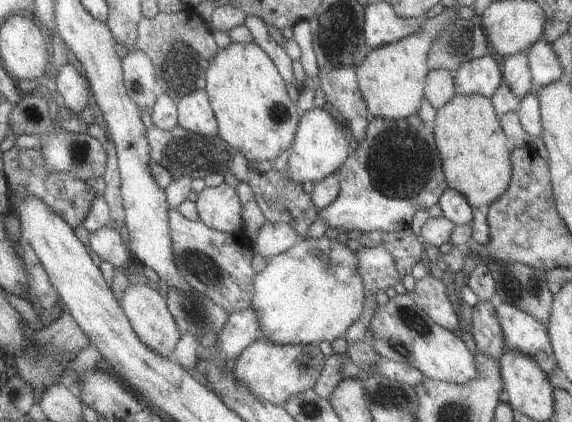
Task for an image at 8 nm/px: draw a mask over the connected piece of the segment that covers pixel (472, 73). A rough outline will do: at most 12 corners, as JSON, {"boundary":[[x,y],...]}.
{"boundary":[[490,52],[454,72],[457,95],[489,98],[501,83],[500,60]]}

